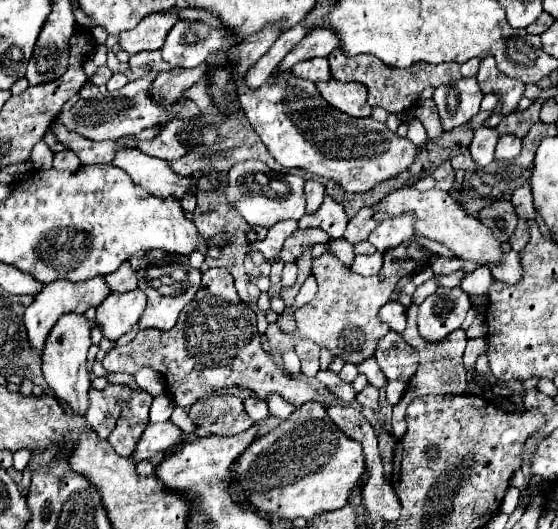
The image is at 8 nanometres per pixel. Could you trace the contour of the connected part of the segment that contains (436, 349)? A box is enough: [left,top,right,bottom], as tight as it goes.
[392,303,466,439]

